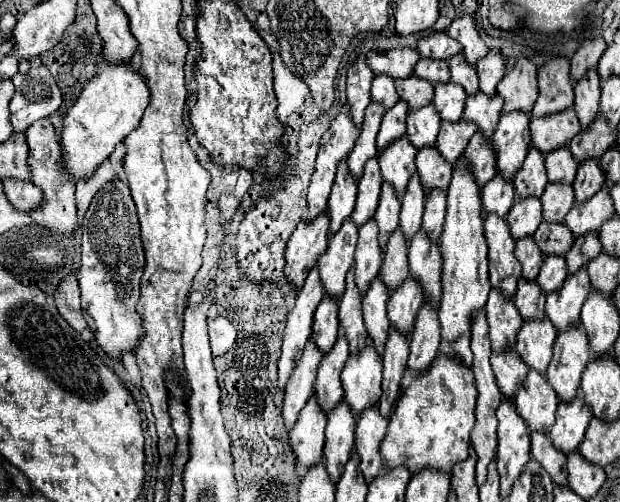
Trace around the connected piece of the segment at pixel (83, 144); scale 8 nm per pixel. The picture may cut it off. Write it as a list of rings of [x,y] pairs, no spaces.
[[[112,63],[106,65],[98,75],[94,75],[64,117],[62,153],[66,173],[70,173],[72,179],[90,177],[108,159],[116,143],[122,141],[132,129],[136,129],[148,103],[148,81],[130,63]]]

